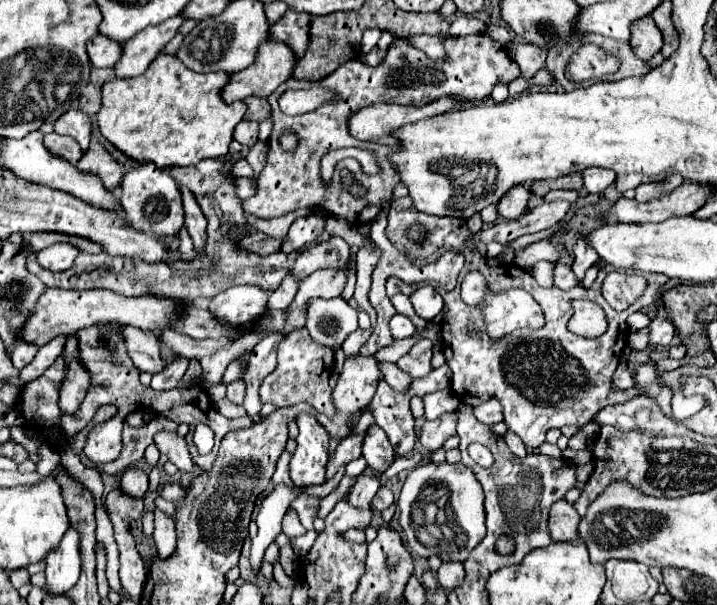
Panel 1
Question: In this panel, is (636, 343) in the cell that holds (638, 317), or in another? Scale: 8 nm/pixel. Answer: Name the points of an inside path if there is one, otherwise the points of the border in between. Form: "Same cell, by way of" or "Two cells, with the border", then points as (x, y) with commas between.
Two cells, with the border (630, 333), (638, 332), (638, 330), (642, 330), (642, 328), (649, 327)

